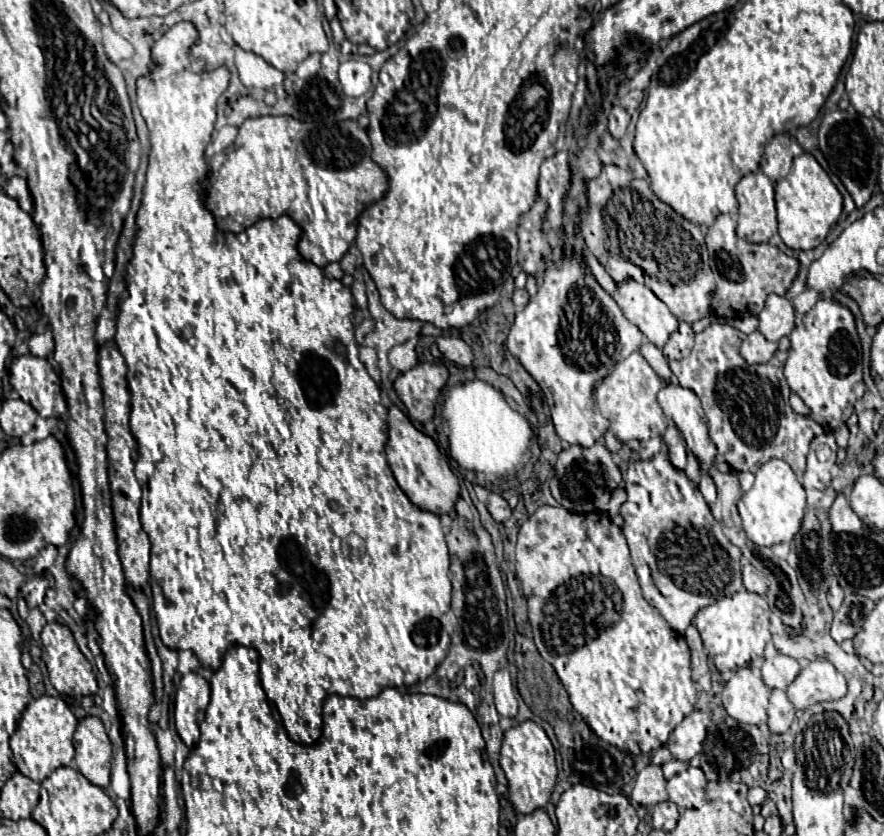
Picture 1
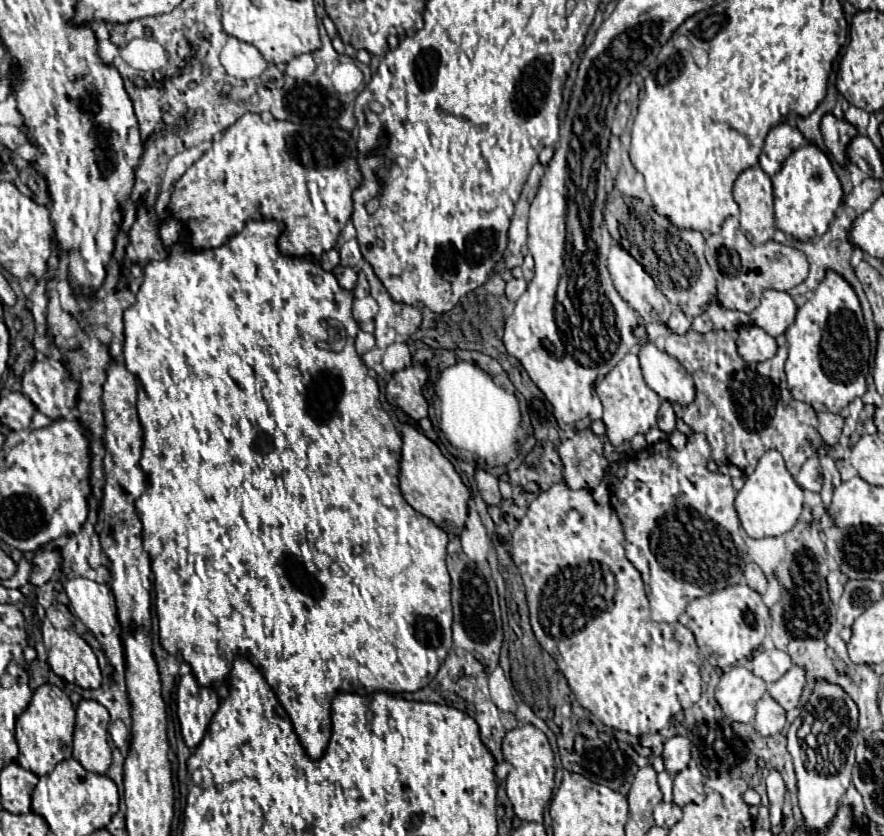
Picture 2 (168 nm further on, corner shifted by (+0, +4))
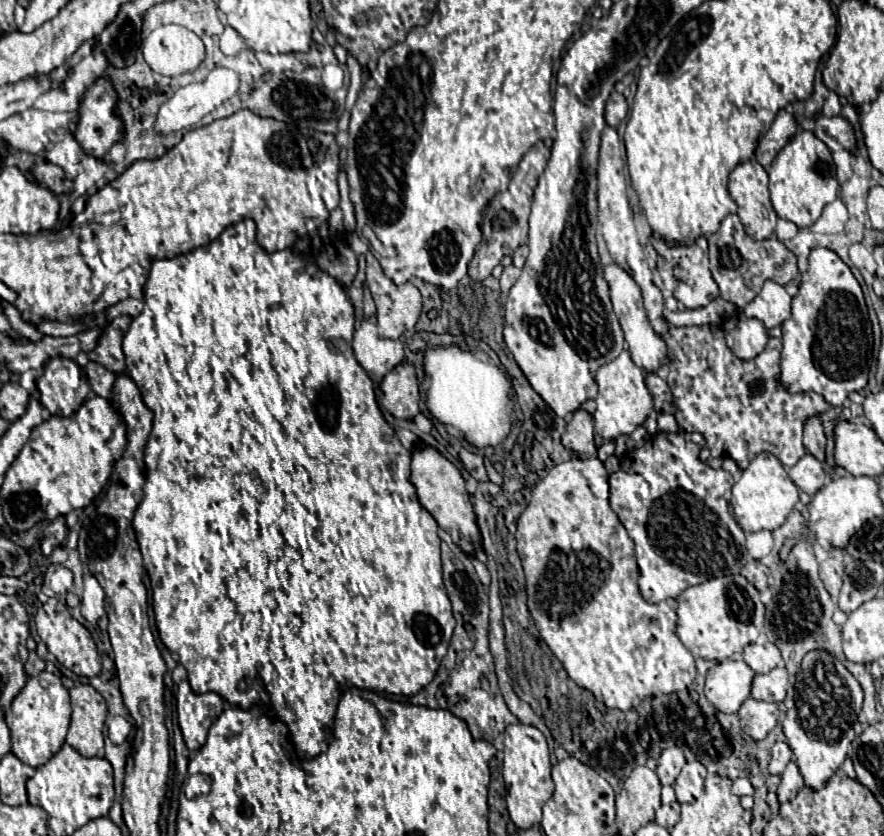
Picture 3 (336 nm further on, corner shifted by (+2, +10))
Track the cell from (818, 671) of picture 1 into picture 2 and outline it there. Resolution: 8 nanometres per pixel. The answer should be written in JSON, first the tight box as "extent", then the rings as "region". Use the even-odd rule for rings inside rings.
{"extent":[767,666,805,710],"region":[[[793,666],[789,672],[785,672],[777,682],[773,682],[767,692],[775,702],[779,702],[785,710],[791,710],[797,706],[797,700],[801,696],[801,690],[805,686],[805,670],[799,666]]]}

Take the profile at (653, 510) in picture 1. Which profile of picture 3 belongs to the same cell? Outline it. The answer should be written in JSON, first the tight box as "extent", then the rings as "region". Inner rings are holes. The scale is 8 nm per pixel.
{"extent":[609,432,743,604],"region":[[[657,432],[641,448],[625,456],[619,472],[609,476],[609,504],[625,526],[629,538],[635,542],[635,558],[641,572],[639,590],[641,596],[651,604],[677,598],[683,590],[703,584],[711,578],[741,572],[739,542],[743,542],[743,530],[735,522],[733,514],[729,514],[727,502],[727,492],[731,492],[735,480],[723,468],[715,470],[699,460],[703,446],[705,440],[699,432]]]}

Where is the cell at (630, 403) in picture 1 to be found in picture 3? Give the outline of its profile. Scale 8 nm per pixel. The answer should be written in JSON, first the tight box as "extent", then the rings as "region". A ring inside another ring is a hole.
{"extent":[593,350,653,440],"region":[[[623,350],[613,362],[601,366],[599,372],[595,374],[595,382],[599,386],[599,394],[595,398],[597,410],[593,414],[595,432],[605,440],[631,434],[637,426],[645,422],[645,418],[653,410],[653,396],[645,386],[645,372],[633,364],[627,350]]]}

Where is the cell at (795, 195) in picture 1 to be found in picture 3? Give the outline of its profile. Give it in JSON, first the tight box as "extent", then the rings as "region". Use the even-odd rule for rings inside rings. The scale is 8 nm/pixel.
{"extent":[769,132,839,228],"region":[[[799,132],[773,160],[769,168],[769,192],[779,218],[793,222],[797,228],[813,226],[823,208],[837,200],[839,194],[831,150],[813,132]]]}

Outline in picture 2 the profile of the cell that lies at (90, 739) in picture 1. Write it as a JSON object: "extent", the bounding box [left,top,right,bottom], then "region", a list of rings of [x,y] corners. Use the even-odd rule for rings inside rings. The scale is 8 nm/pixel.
{"extent":[73,700,111,774],"region":[[[81,700],[75,710],[73,758],[85,770],[105,774],[111,766],[111,748],[107,744],[109,712],[97,700]]]}

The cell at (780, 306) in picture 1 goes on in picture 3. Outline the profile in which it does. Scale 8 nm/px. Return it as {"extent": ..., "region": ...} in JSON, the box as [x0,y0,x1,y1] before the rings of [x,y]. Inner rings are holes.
{"extent":[745,282,791,330],"region":[[[765,282],[763,290],[745,306],[745,316],[757,318],[767,330],[781,326],[791,316],[791,296],[777,282]]]}

